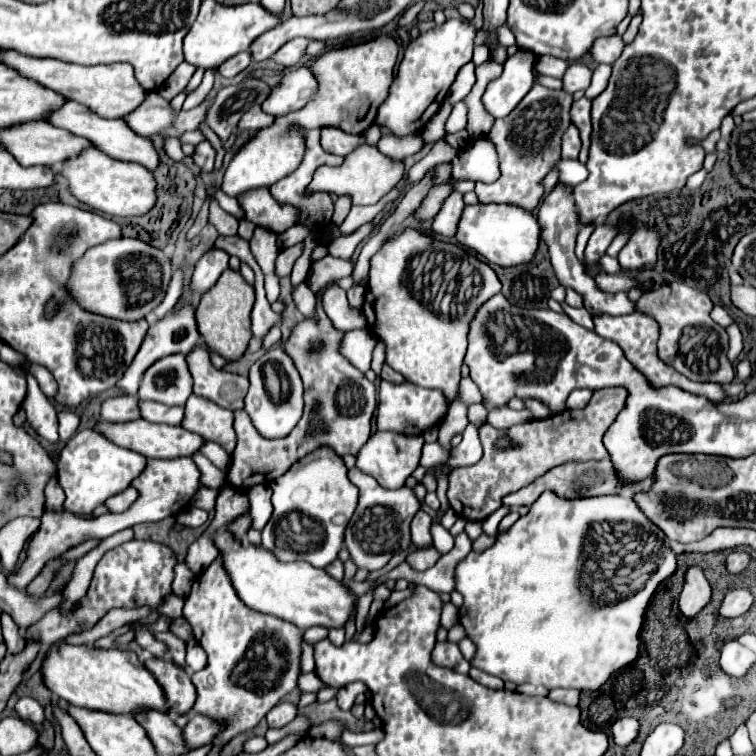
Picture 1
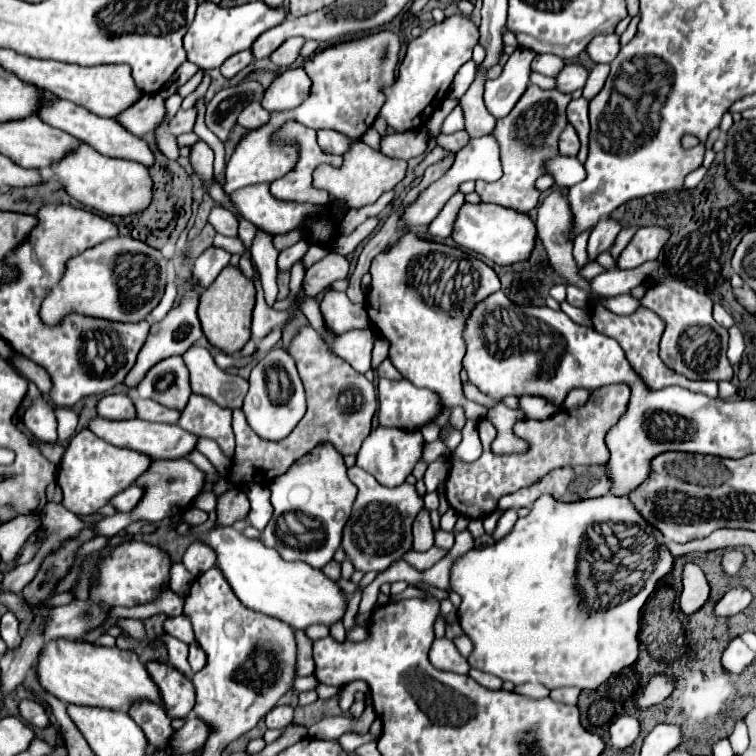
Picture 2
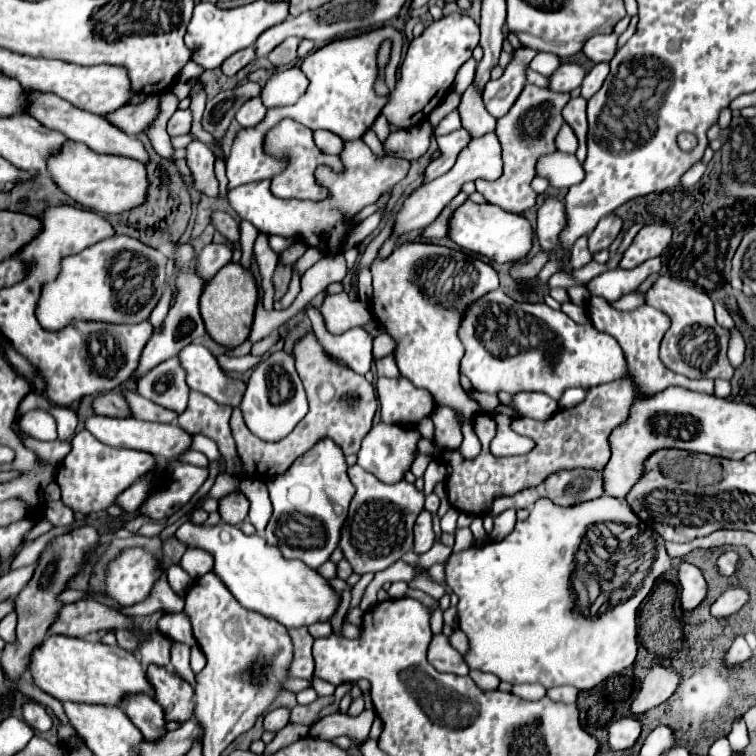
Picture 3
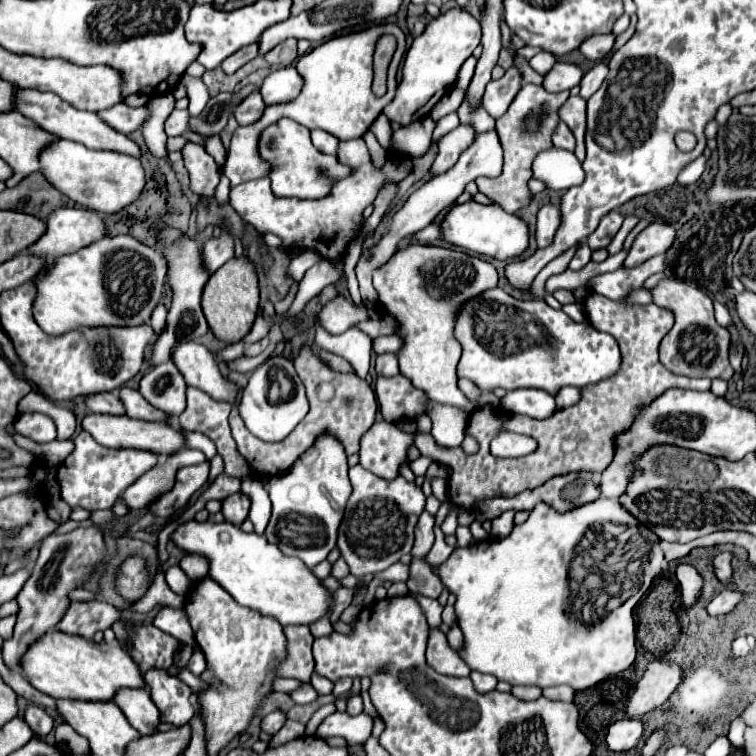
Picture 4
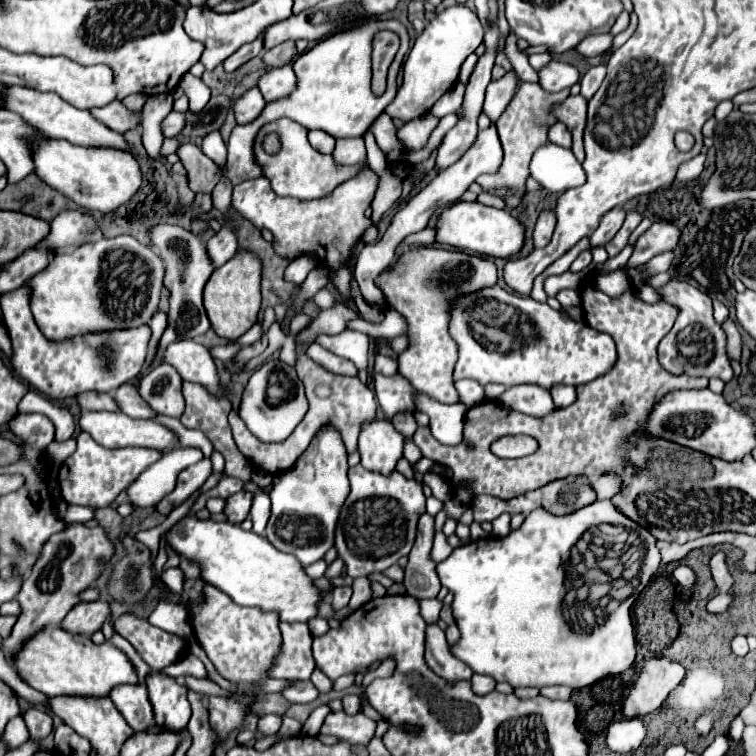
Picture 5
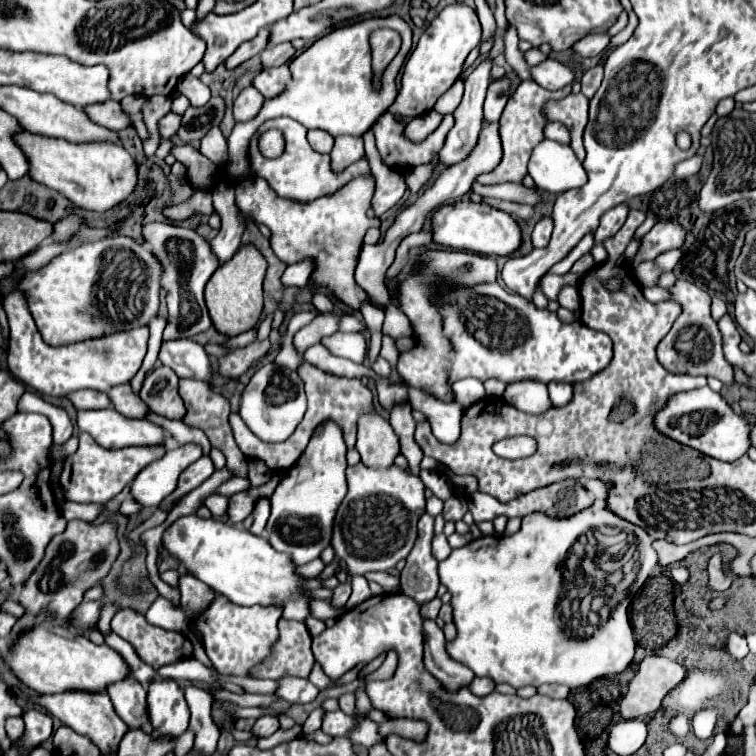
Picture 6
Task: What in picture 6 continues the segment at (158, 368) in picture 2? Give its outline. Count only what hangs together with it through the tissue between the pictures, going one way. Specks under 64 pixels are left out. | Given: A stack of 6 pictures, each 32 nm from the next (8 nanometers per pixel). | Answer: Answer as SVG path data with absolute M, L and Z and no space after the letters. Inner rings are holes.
M168 366L154 368L140 390L140 398L148 408L170 420L182 420L186 406L178 394L178 376Z

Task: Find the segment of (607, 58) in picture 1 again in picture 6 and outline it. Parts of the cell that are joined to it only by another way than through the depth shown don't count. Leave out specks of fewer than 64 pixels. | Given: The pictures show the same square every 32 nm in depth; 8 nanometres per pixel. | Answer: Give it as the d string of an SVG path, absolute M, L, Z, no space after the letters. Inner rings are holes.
M588 34L580 38L576 44L572 44L572 50L582 58L592 58L600 54L608 46L608 42L610 42L608 34Z

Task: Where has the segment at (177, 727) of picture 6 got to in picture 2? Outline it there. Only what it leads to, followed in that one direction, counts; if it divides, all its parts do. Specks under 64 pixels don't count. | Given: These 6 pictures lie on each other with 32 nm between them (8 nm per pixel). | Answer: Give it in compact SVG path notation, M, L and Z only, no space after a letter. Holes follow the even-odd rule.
M160 662L146 664L148 674L160 688L160 700L164 700L164 710L170 718L186 718L194 708L194 688L192 682L180 674L176 668Z

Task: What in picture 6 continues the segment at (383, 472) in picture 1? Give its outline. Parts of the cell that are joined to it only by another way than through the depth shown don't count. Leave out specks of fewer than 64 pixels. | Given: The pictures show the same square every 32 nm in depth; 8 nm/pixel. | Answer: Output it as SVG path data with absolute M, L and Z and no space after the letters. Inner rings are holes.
M376 408L366 412L358 420L358 438L356 450L366 466L390 466L394 464L396 454L400 452L400 442L390 422L382 418Z

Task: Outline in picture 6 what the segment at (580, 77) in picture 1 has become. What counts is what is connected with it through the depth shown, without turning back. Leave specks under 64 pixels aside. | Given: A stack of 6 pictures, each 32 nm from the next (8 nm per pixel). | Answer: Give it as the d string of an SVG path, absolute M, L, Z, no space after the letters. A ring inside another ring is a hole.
M546 58L544 62L530 66L530 78L548 90L558 90L574 82L574 70L552 58Z

